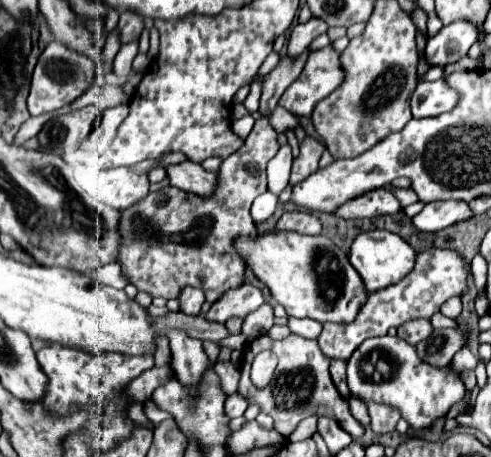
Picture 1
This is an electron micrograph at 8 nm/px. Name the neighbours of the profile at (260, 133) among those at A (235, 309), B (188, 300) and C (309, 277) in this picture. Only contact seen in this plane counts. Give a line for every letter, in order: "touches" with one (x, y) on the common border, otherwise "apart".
A: touches (226, 291)
B: touches (194, 286)
C: touches (235, 247)

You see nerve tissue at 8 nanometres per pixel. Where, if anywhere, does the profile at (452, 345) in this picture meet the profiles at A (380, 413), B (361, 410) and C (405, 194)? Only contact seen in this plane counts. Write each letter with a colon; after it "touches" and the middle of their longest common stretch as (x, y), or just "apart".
A: apart
B: apart
C: apart

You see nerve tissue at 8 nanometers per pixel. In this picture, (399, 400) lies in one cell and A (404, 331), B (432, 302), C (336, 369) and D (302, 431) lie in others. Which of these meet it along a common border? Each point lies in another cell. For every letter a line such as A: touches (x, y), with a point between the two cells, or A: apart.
A: touches (405, 340)
B: touches (363, 341)
C: touches (346, 379)
D: apart

